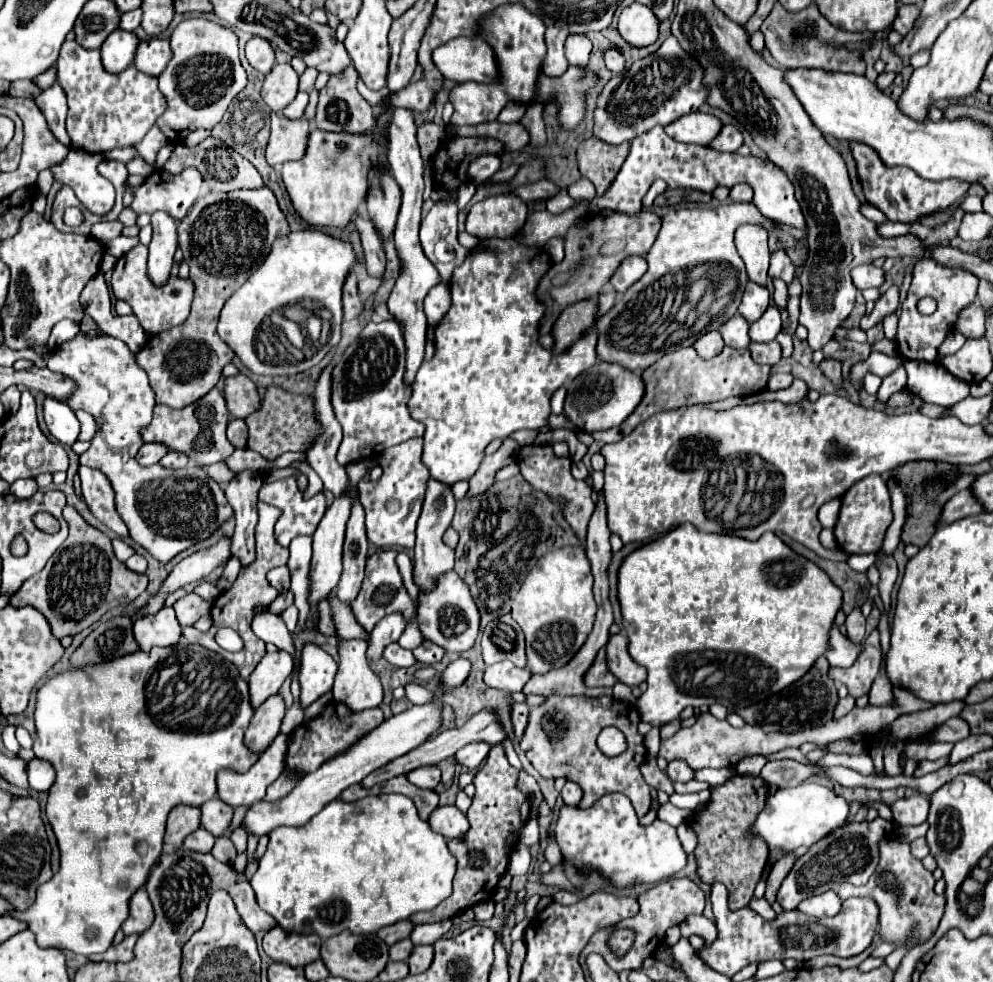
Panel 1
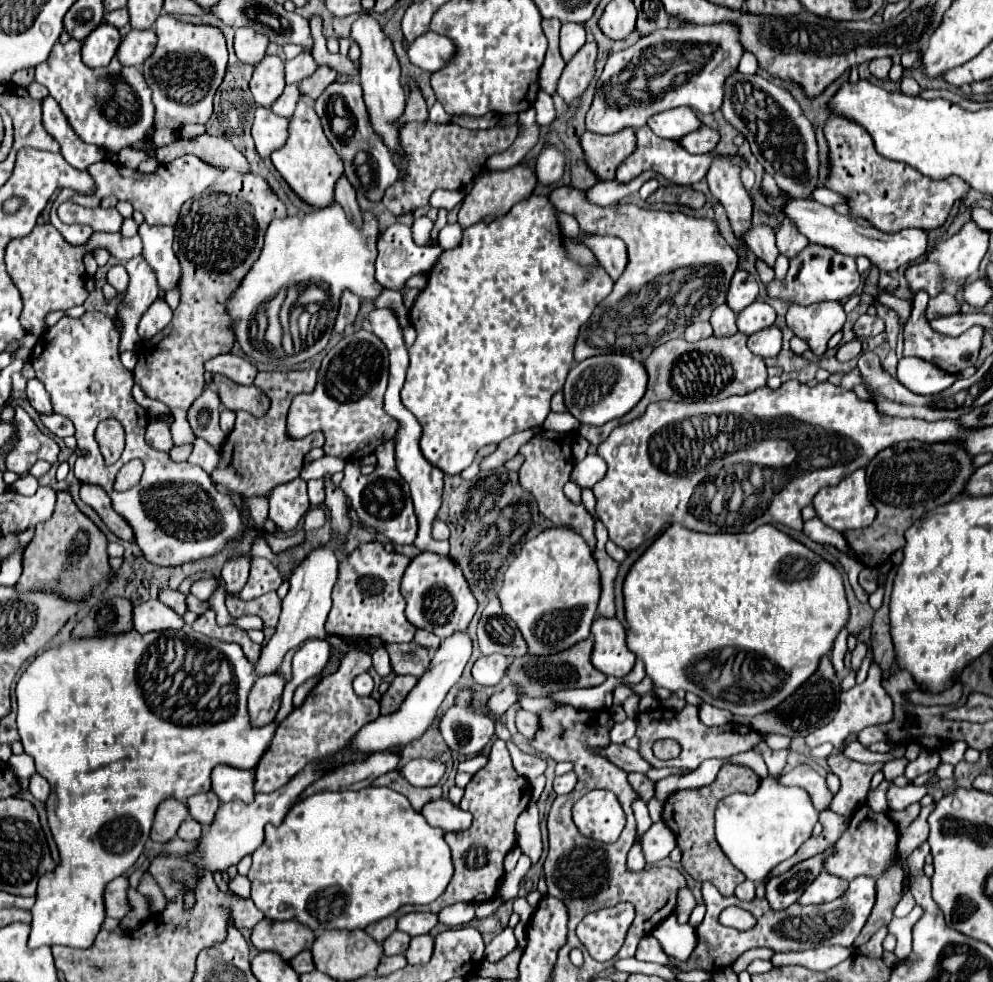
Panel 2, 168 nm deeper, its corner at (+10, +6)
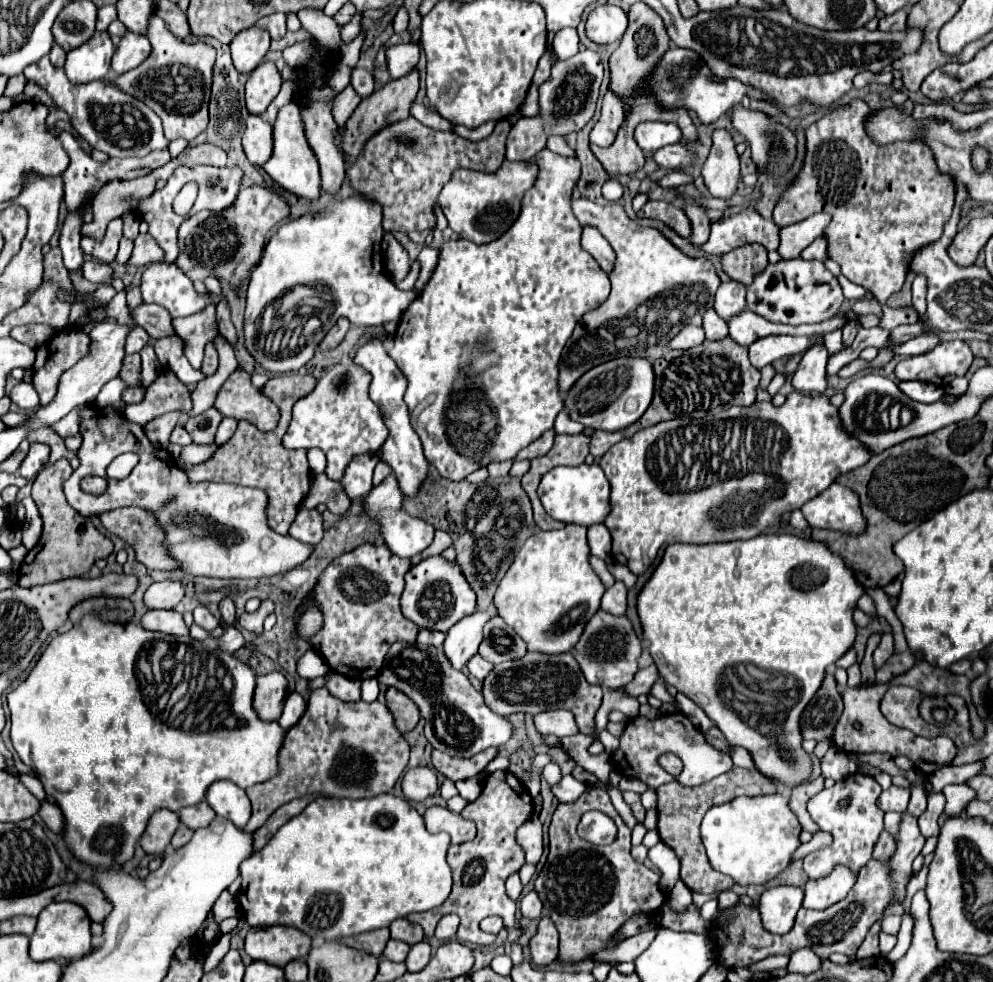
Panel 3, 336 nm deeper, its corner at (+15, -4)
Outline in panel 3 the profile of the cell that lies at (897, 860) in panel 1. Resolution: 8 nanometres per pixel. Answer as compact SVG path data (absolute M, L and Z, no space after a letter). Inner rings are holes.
M856 772L840 782L836 782L832 788L824 788L820 794L816 794L808 802L808 812L812 820L818 824L820 832L832 834L832 844L826 848L820 848L804 858L804 870L810 878L820 878L826 876L836 864L844 864L852 868L852 872L858 872L870 858L872 858L872 848L884 830L884 812L876 806L876 800L880 796L882 788L880 784L862 772ZM848 800L846 806L842 802Z

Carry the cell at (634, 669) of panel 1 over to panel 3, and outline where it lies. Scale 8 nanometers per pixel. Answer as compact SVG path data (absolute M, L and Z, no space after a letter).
M598 610L596 616L592 616L592 620L586 624L580 640L574 644L572 654L574 650L576 650L574 658L578 660L580 670L584 672L590 684L596 684L600 688L622 688L628 682L632 682L638 670L642 644L626 616L614 616L604 610Z

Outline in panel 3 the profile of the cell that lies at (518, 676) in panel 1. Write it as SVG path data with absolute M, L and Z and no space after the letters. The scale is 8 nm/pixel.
M474 654L470 660L468 660L468 670L470 670L470 674L472 676L476 676L478 680L484 680L484 676L494 668L492 664L488 664L480 654Z

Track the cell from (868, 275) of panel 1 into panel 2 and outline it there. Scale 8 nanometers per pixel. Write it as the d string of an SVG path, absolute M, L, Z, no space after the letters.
M809 244L797 258L791 260L785 286L781 286L777 280L767 286L767 292L771 298L779 298L785 302L797 302L797 304L813 304L813 302L825 302L825 300L847 300L855 294L855 290L861 284L861 274L857 270L855 258L839 254L831 248Z

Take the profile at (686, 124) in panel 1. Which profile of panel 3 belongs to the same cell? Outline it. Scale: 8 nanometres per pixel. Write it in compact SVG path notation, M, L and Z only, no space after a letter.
M640 122L634 130L634 140L644 152L676 144L680 136L682 136L680 128L670 122Z

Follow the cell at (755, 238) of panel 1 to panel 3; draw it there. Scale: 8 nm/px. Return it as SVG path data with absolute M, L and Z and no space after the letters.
M724 128L712 132L712 150L702 168L702 178L716 198L730 198L740 178L740 160L732 134Z

